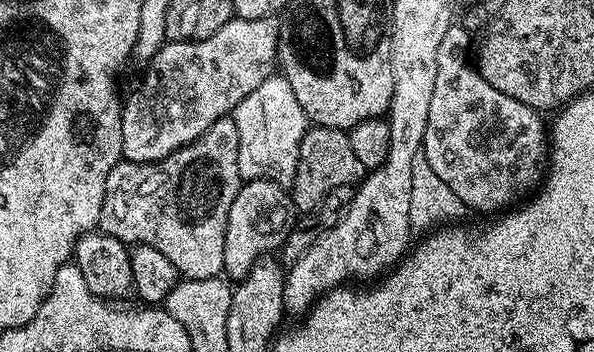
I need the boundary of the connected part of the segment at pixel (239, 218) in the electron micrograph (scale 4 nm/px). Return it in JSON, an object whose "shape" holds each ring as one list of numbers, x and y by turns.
{"shape":[[262,179,243,181,233,199,233,207,229,207,229,219,225,223,223,273,231,279,247,277,257,259,278,250,292,231,291,213,291,194,284,186]]}

